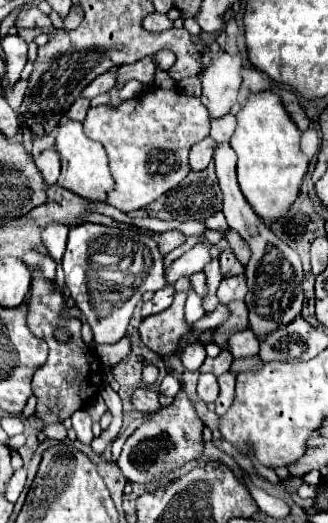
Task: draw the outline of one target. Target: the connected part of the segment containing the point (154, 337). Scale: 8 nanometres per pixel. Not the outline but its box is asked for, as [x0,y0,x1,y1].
[140,292,190,356]

